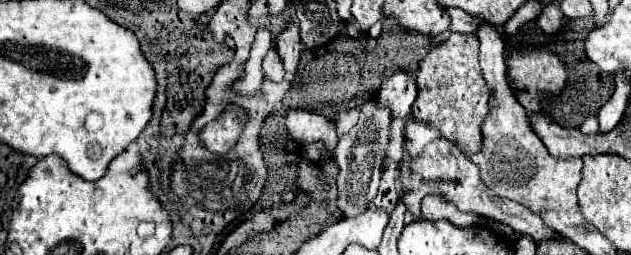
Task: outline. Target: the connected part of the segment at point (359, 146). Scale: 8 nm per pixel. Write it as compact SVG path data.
M368 100L360 108L360 120L358 124L344 134L336 148L326 152L322 142L314 142L314 146L306 146L306 158L310 162L318 162L320 158L330 158L338 166L338 208L344 212L346 218L352 218L356 214L362 214L366 206L374 200L380 178L382 178L382 164L386 158L386 148L390 142L390 124L392 124L392 114L388 106L378 106L378 102Z

